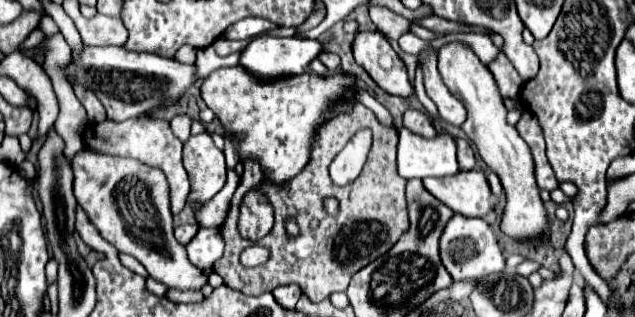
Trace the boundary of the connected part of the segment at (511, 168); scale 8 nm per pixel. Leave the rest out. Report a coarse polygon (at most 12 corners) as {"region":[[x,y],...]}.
{"region":[[462,43],[438,49],[462,131],[502,183],[502,233],[550,239],[530,147],[506,123],[488,67]]}

